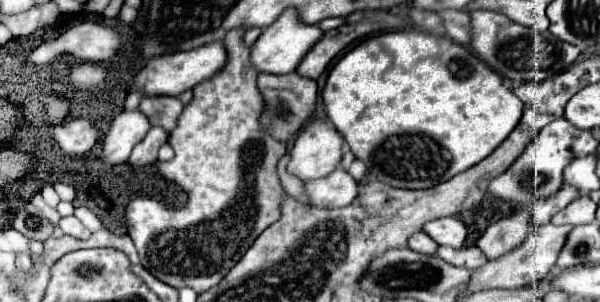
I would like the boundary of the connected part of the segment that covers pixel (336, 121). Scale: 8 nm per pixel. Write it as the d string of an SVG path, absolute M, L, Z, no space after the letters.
M387 31L387 33L381 33L381 35L369 37L369 39L361 41L357 47L353 47L331 69L331 73L327 77L327 83L325 83L325 89L323 89L323 105L325 105L329 121L343 135L343 139L347 141L353 155L359 161L365 163L369 173L373 173L379 181L383 181L391 187L401 187L401 189L429 189L429 187L435 187L435 185L439 185L447 179L459 175L461 171L467 171L469 167L477 165L489 153L493 153L495 147L499 147L507 139L507 135L515 129L515 125L519 123L519 119L523 115L521 99L517 95L513 95L513 91L505 89L501 75L495 73L493 69L489 69L467 47L463 47L459 43L453 43L449 37L437 37L437 35L419 33L419 31Z

